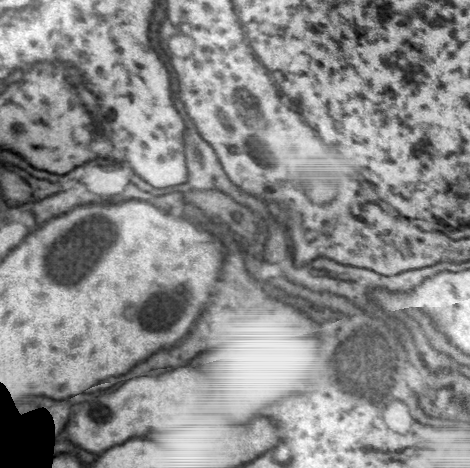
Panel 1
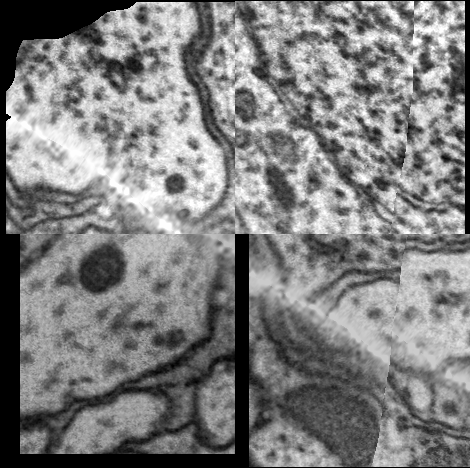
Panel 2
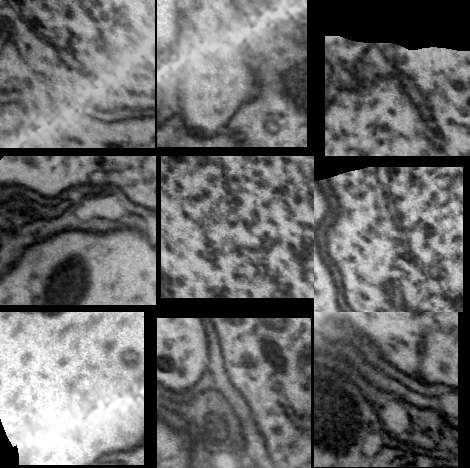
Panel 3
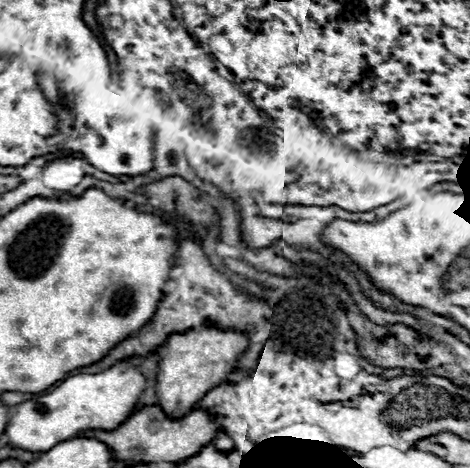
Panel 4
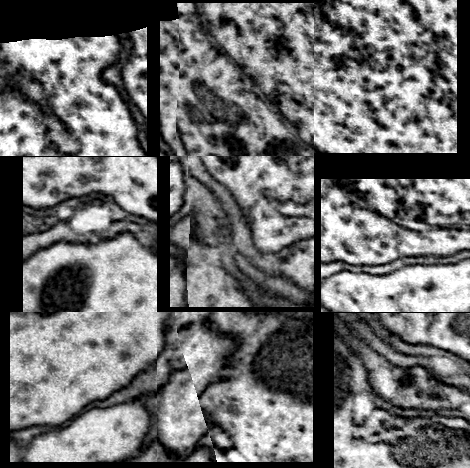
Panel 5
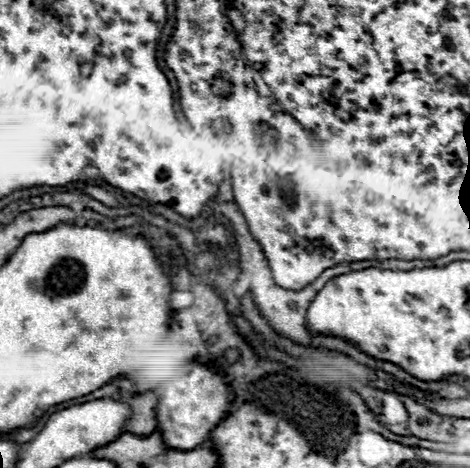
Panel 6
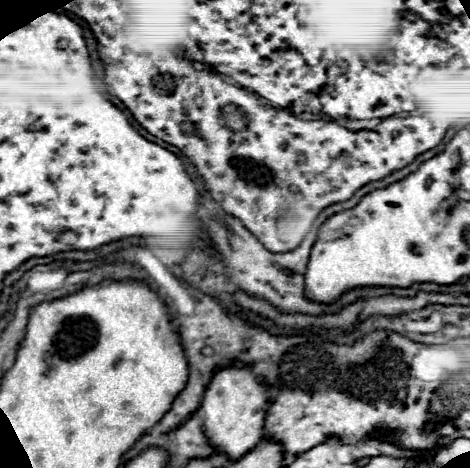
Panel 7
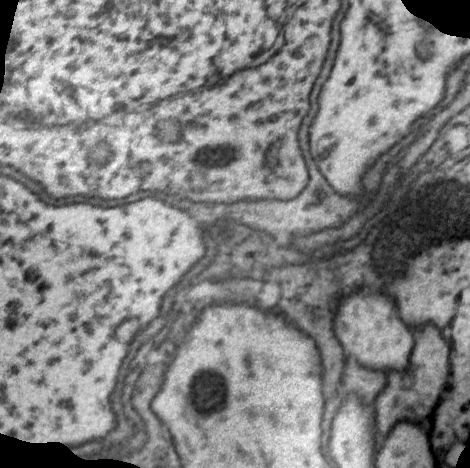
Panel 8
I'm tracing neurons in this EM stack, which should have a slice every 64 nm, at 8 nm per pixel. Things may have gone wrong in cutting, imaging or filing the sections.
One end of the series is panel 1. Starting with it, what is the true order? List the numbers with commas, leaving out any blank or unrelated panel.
1, 4, 5, 3, 2, 6, 8, 7

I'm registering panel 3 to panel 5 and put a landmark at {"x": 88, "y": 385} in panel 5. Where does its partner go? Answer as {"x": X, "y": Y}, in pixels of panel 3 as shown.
{"x": 93, "y": 386}

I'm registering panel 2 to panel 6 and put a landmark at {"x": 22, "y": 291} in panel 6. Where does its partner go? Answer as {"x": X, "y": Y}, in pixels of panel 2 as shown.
{"x": 55, "y": 283}

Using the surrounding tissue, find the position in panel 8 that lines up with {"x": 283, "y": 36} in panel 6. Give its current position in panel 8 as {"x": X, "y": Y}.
{"x": 78, "y": 82}

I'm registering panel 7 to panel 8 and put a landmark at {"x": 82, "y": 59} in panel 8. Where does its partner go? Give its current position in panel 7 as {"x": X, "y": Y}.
{"x": 215, "y": 5}

